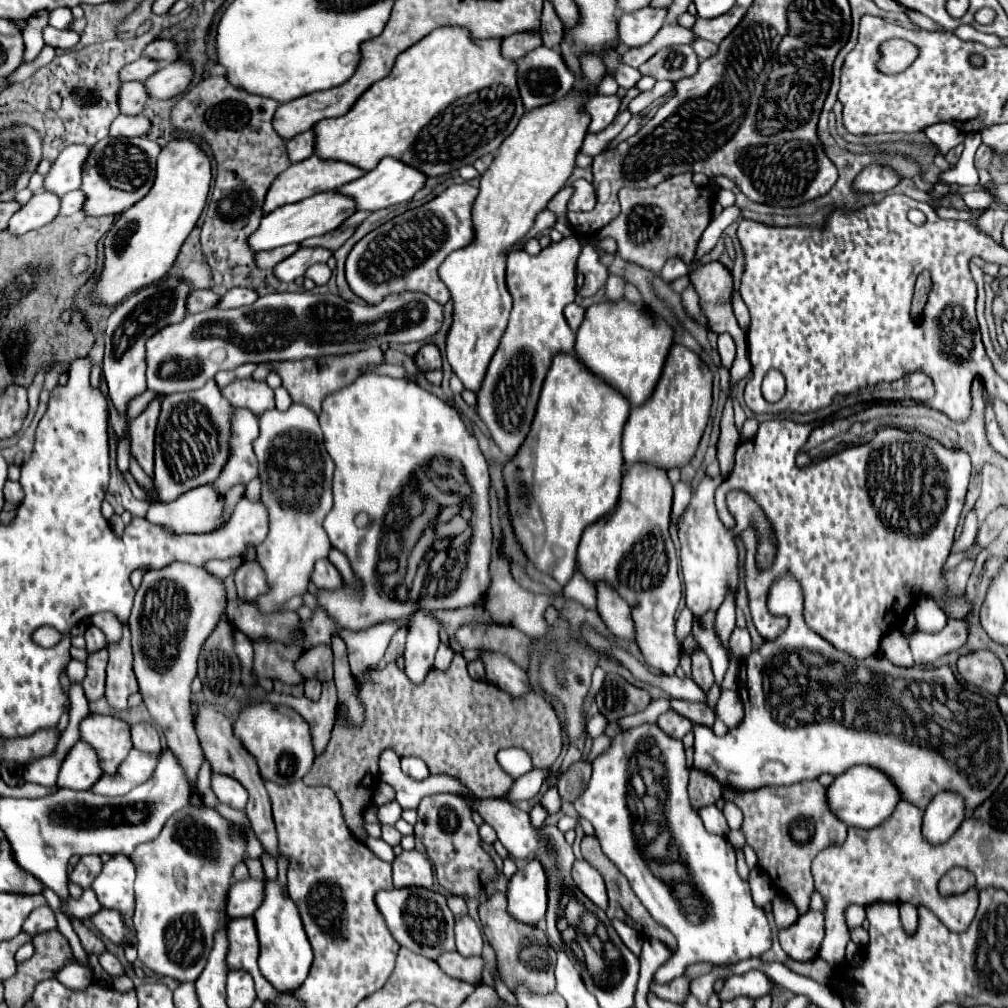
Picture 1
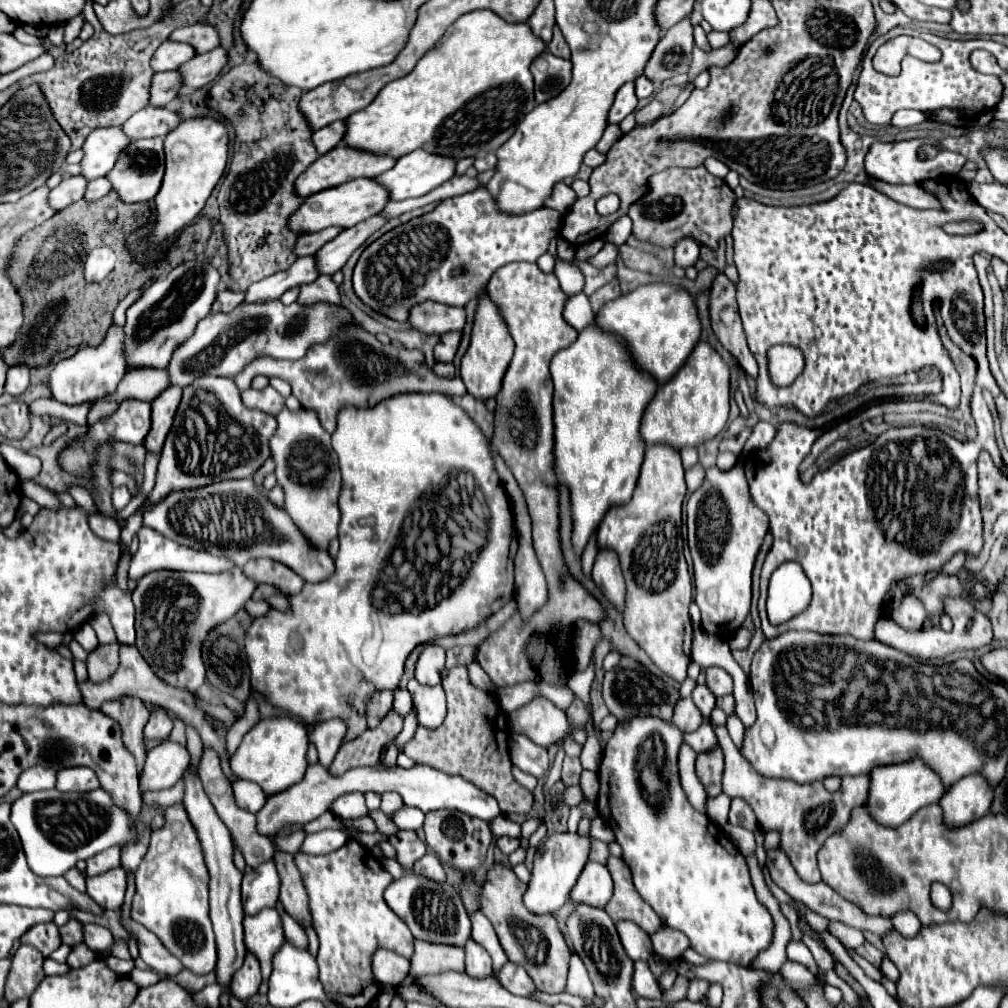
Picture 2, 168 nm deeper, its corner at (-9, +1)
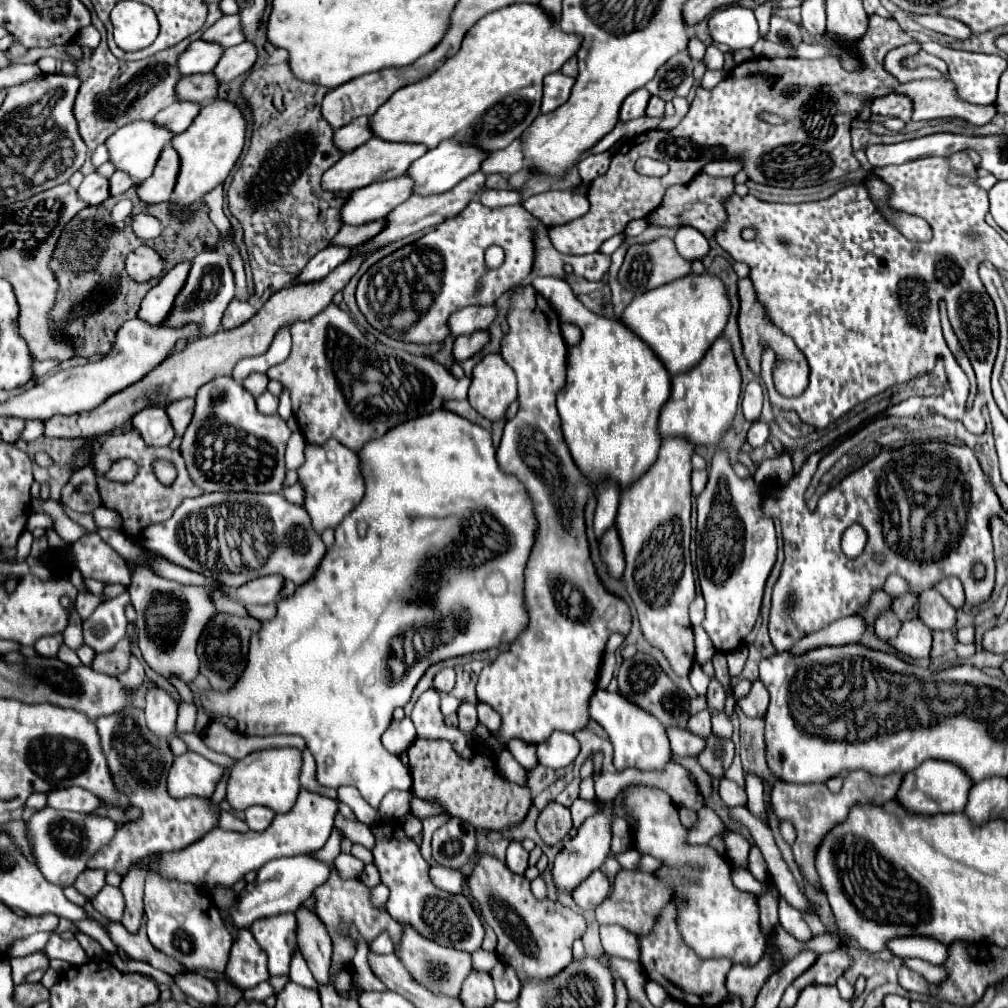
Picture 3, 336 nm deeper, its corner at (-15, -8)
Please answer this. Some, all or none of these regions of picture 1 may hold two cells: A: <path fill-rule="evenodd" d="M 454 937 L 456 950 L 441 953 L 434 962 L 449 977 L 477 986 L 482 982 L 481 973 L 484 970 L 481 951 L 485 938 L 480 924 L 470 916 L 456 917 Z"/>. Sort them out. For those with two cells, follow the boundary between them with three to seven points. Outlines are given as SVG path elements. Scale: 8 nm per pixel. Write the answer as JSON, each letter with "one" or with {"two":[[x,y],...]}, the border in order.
{"A":{"two":[[455,950],[464,956],[480,956]]}}

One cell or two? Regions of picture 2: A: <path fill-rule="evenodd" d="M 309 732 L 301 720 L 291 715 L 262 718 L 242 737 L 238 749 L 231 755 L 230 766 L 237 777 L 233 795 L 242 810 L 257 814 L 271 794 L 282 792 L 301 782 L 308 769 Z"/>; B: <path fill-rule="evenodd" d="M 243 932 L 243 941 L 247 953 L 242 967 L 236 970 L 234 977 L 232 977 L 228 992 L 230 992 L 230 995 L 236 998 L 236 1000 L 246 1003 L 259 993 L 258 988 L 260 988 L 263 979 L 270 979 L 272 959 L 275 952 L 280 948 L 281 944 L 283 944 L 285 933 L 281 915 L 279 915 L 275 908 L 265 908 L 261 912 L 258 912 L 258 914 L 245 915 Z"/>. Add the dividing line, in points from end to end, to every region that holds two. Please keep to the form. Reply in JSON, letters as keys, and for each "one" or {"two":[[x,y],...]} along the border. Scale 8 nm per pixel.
{"A":{"two":[[238,780],[255,782],[267,796]]},"B":{"two":[[247,952],[249,951],[257,960],[262,979]]}}

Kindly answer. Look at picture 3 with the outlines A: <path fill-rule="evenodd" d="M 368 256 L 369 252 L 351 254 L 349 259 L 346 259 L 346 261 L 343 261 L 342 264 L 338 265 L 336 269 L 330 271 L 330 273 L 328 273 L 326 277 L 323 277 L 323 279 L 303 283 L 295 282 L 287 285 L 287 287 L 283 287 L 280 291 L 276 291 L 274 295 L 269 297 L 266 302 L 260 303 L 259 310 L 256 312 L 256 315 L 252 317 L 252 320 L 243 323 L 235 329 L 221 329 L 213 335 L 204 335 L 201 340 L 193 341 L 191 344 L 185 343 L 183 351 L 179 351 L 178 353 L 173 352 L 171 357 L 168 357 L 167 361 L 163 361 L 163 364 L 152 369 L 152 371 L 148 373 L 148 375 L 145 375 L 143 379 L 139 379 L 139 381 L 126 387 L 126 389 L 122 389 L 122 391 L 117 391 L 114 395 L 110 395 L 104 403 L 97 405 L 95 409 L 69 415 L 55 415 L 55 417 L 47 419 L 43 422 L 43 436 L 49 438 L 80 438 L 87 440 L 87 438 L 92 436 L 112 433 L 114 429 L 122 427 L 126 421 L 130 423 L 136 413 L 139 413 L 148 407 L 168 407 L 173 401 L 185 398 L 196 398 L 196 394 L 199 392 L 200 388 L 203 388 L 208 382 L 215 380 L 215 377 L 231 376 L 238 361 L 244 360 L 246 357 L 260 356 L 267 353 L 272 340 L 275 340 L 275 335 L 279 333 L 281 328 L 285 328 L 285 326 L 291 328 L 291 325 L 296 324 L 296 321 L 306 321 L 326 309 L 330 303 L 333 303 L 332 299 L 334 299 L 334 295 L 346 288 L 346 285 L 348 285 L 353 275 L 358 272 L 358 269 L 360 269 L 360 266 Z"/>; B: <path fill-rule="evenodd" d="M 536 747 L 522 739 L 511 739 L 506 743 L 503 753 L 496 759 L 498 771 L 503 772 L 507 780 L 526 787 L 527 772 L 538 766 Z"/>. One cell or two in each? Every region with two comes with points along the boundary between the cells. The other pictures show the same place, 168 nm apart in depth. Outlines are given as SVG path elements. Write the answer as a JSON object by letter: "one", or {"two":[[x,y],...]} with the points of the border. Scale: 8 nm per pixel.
{"A":"one","B":{"two":[[505,748],[515,759],[527,771]]}}

